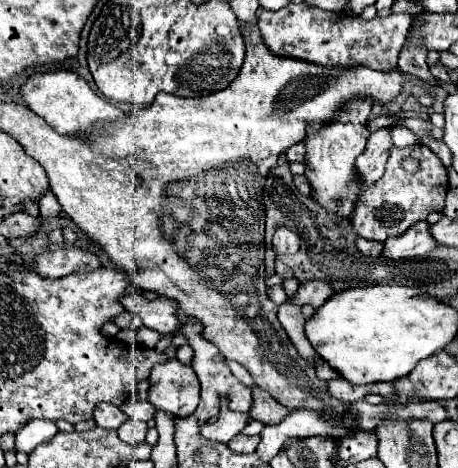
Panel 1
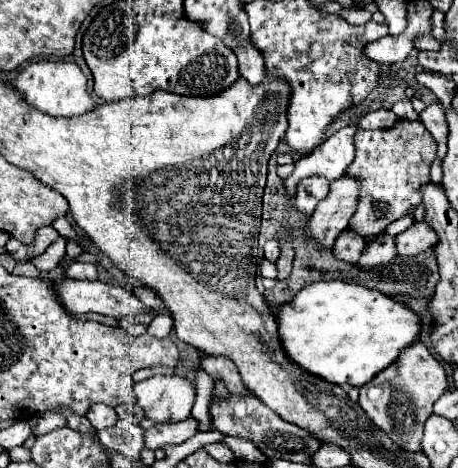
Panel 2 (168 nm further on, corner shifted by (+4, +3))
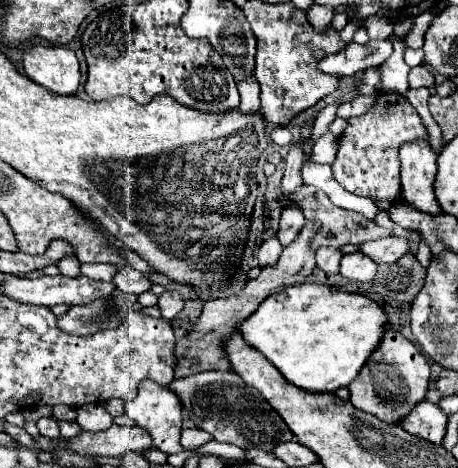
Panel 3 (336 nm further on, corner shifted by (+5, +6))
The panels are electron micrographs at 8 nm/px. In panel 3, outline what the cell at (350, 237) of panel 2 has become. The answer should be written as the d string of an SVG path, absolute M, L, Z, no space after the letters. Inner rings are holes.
M318 248L316 250L316 268L320 268L326 274L338 274L342 252L336 248Z

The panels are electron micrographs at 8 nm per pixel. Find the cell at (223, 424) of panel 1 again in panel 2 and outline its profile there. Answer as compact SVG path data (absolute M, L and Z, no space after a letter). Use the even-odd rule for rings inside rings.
M187 417L185 421L179 423L159 423L151 429L147 429L147 439L145 439L145 447L147 449L159 449L163 445L179 445L185 443L187 439L191 439L193 435L199 433L197 429L197 419L195 417Z

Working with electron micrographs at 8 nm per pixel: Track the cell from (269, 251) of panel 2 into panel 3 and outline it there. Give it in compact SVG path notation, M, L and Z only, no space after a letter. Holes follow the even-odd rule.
M276 238L266 240L266 242L258 248L258 254L256 254L256 258L258 258L258 262L260 262L260 268L276 264L278 258L280 258L280 252L282 252L282 246L278 244Z

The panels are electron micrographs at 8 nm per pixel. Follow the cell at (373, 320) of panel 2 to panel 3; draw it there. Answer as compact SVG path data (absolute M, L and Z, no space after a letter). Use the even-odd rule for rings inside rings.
M304 282L272 292L256 312L238 324L236 332L240 332L252 348L262 352L296 388L302 388L306 392L334 392L342 386L348 386L350 380L358 376L358 368L366 364L366 356L370 356L370 352L378 346L378 340L382 340L386 322L388 320L384 310L362 294L332 292L330 286Z

